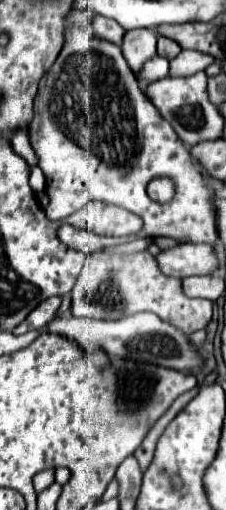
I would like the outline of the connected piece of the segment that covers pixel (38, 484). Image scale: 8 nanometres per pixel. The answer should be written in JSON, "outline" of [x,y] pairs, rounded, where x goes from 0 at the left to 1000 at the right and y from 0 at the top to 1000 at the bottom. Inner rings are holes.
{"outline":[[[181,922],[155,929],[146,937],[146,953],[155,953],[155,965],[190,965],[208,953],[226,953],[243,945],[235,937],[235,922]]]}

